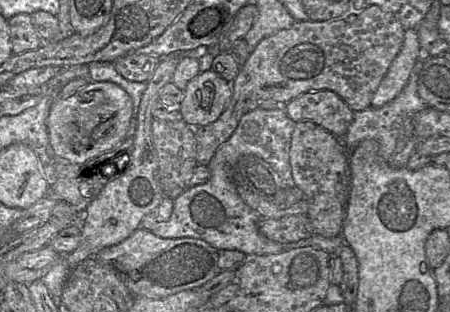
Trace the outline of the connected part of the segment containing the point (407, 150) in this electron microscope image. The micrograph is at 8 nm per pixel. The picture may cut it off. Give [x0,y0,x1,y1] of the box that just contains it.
[339,59,427,168]

